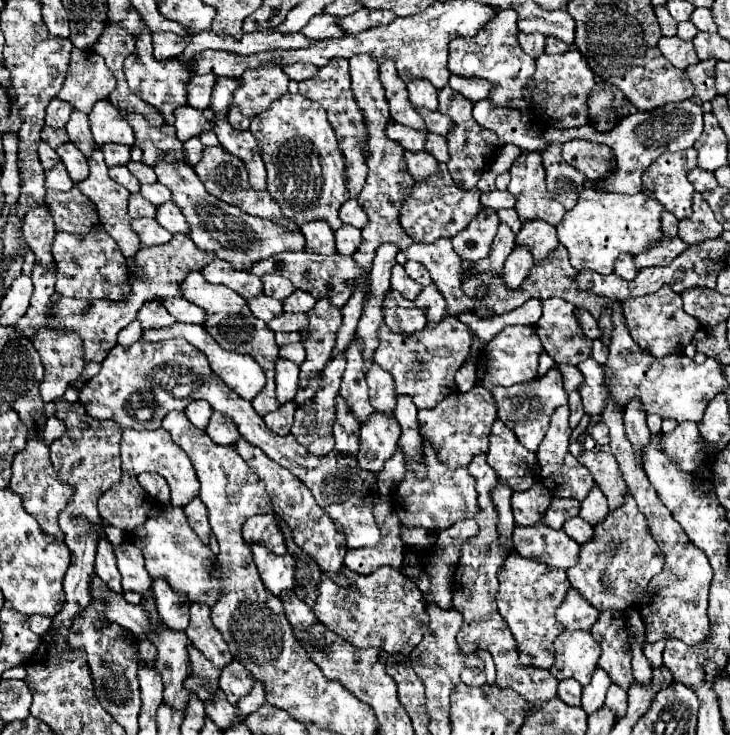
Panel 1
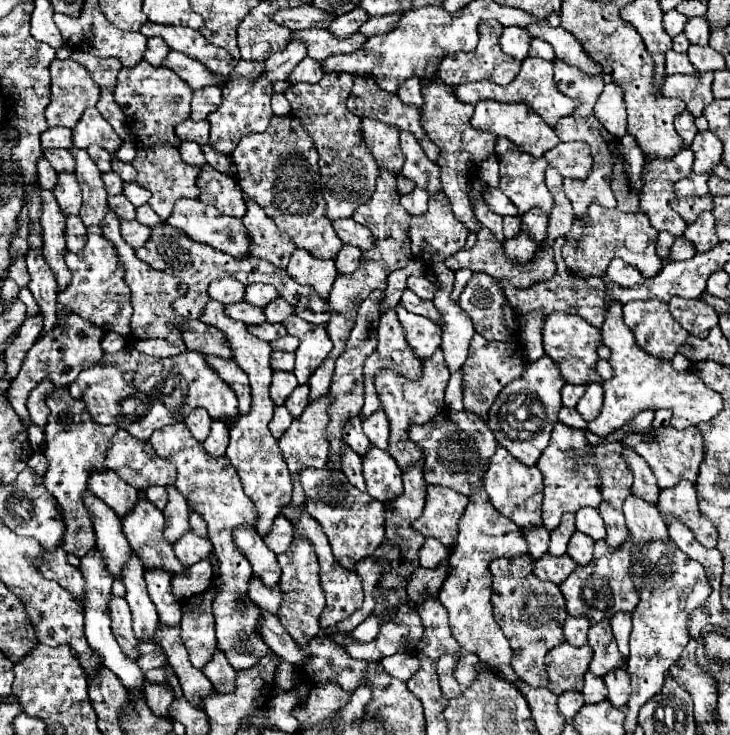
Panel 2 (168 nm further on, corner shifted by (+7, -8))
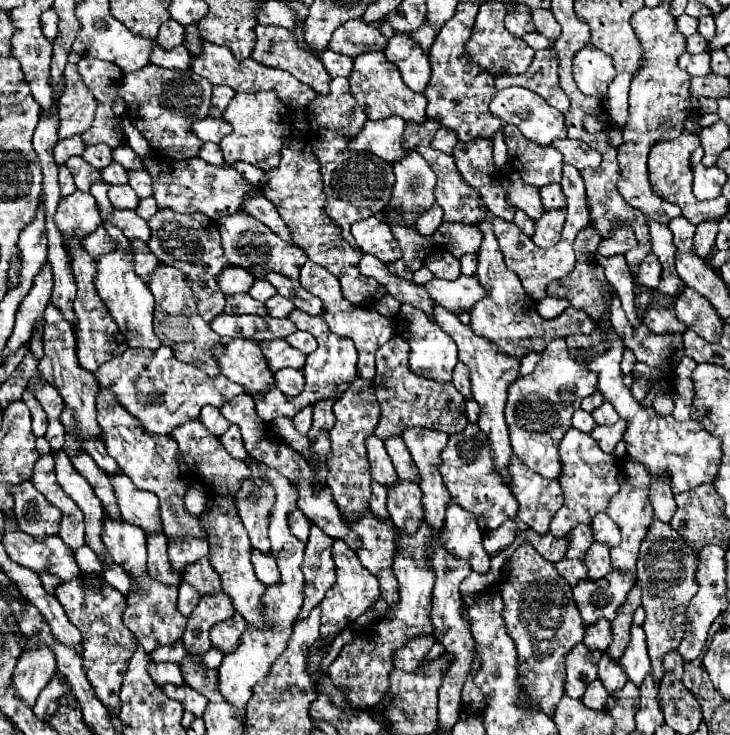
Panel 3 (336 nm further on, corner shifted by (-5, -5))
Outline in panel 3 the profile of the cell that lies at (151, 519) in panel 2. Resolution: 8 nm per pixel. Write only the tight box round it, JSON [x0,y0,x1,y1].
[112,474,162,532]

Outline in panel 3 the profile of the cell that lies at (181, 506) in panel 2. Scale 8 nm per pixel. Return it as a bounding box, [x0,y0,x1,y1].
[168,538,208,574]

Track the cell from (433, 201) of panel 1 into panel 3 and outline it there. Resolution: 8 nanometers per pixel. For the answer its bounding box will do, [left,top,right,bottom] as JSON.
[432,224,484,258]

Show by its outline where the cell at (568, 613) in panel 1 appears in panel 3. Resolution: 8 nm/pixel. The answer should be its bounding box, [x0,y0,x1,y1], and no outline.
[584,620,612,652]

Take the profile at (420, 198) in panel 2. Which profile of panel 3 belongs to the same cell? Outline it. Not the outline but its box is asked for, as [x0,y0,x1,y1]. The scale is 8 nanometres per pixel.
[416,204,442,236]

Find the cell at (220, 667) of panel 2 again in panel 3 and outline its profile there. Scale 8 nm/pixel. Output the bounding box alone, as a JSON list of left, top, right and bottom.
[210,614,248,654]

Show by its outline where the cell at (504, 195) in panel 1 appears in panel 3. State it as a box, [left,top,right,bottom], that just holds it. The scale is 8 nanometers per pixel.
[502,172,544,220]

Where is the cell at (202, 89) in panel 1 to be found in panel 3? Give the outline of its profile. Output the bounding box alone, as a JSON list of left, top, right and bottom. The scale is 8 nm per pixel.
[210,86,234,118]

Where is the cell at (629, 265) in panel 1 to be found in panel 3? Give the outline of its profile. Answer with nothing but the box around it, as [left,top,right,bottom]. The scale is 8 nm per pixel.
[634,254,662,288]

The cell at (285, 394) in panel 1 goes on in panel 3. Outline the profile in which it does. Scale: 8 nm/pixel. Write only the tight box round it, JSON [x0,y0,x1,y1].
[274,368,304,396]

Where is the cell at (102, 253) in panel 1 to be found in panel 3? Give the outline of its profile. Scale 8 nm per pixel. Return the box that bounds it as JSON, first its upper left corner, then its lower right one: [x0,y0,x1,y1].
[92,180,160,348]

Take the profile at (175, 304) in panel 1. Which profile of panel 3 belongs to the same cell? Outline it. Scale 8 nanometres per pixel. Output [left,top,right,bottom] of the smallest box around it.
[216,338,272,398]

